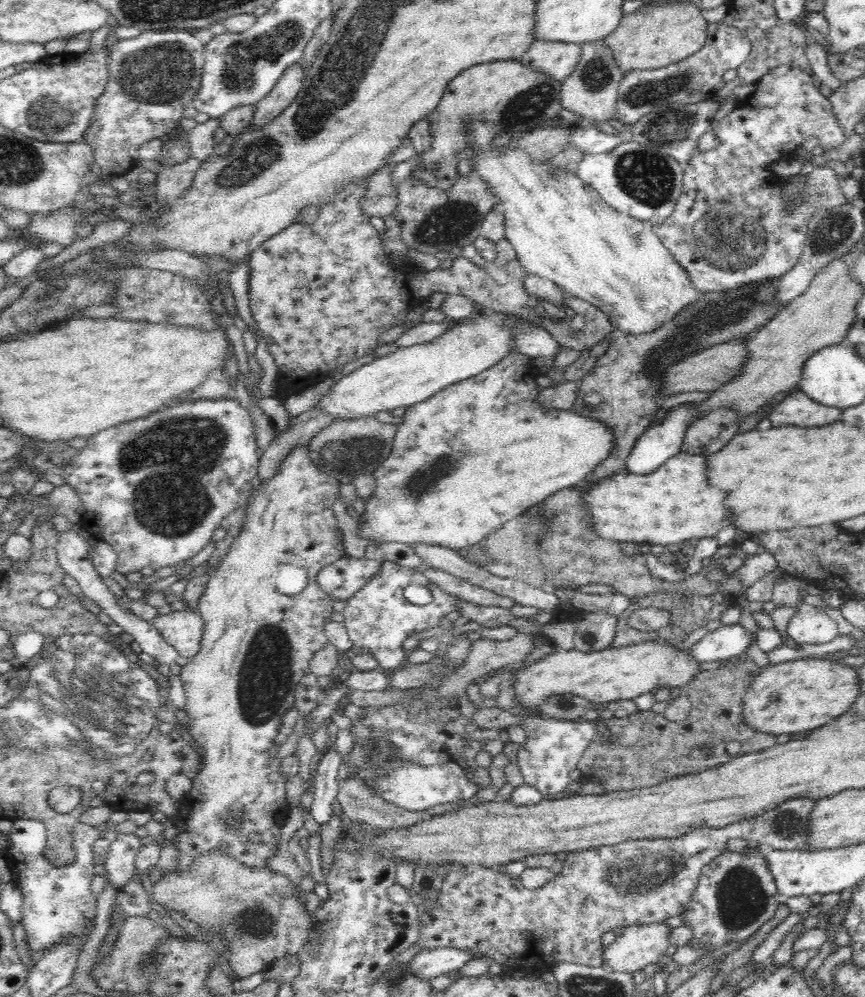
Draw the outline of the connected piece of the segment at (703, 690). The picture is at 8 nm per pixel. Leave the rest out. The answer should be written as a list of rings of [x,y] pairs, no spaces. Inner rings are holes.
[[[736,661],[727,663],[726,666],[716,670],[698,672],[692,682],[684,689],[684,694],[692,701],[690,715],[684,721],[672,722],[664,718],[663,714],[656,714],[652,710],[638,711],[625,718],[600,719],[596,721],[597,736],[592,745],[586,750],[582,760],[577,764],[581,770],[582,788],[578,794],[590,794],[590,781],[600,784],[604,794],[618,790],[632,790],[644,787],[656,786],[668,779],[679,777],[683,774],[694,774],[703,770],[724,764],[732,760],[726,746],[729,742],[739,742],[740,752],[736,756],[748,753],[762,752],[772,746],[776,746],[777,736],[765,734],[753,730],[744,722],[744,696],[750,689],[752,682],[762,673],[756,663]],[[710,747],[712,752],[704,753],[703,749]]]

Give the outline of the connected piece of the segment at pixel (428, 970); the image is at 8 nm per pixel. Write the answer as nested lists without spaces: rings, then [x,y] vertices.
[[[426,948],[408,963],[408,971],[428,980],[442,974],[455,975],[472,958],[472,954],[460,948]]]

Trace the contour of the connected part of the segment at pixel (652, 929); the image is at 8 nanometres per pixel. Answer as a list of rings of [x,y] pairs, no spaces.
[[[665,922],[625,927],[622,934],[618,935],[610,946],[603,948],[605,966],[616,972],[633,973],[649,964],[656,964],[658,960],[666,955],[667,948],[671,946],[668,934],[672,928]]]

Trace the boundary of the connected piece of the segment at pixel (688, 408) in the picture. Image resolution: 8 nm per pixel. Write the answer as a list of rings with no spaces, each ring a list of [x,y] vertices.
[[[696,403],[678,405],[669,410],[662,424],[649,426],[633,446],[633,449],[631,450],[632,452],[628,456],[628,460],[626,460],[626,471],[630,474],[652,474],[652,472],[654,472],[659,466],[662,466],[666,460],[679,454],[688,427],[694,421],[698,420],[698,407],[699,405],[696,405]]]

